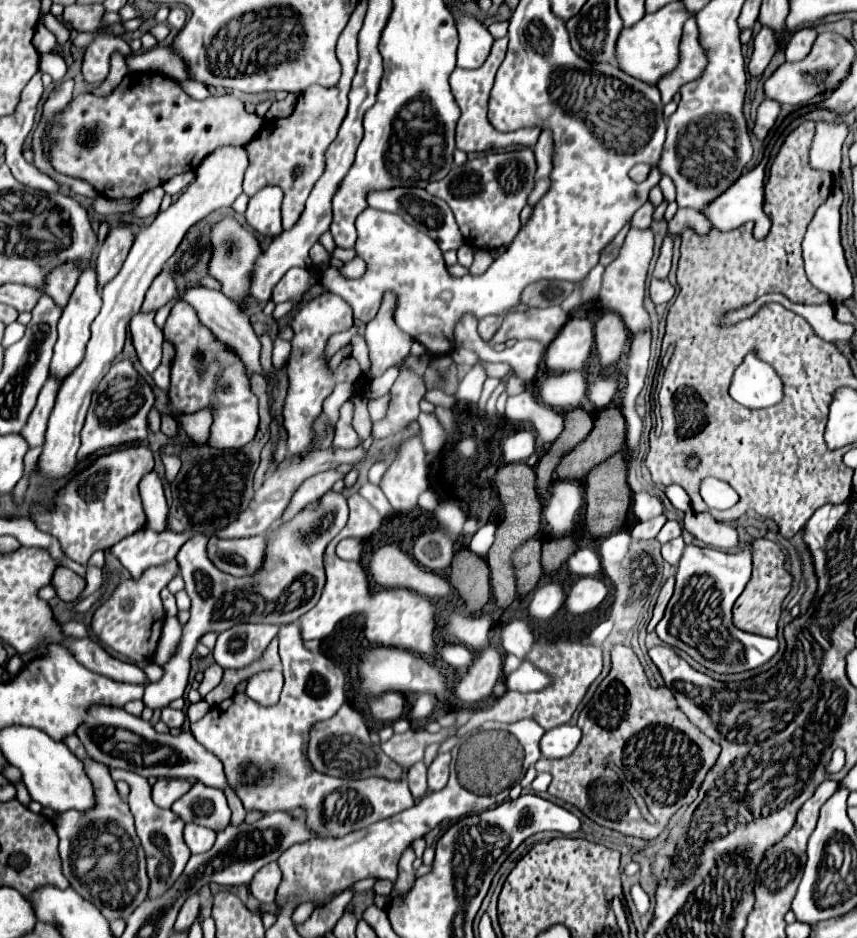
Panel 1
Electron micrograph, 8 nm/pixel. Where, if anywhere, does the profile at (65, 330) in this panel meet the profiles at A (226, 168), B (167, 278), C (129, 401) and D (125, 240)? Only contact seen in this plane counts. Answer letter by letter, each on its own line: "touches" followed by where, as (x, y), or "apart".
A: touches (89, 337)
B: apart
C: apart
D: touches (96, 278)

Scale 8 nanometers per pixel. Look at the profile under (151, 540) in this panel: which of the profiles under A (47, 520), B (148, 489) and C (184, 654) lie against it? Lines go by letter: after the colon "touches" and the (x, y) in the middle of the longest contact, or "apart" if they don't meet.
A: touches (126, 536)
B: touches (156, 530)
C: touches (185, 543)

